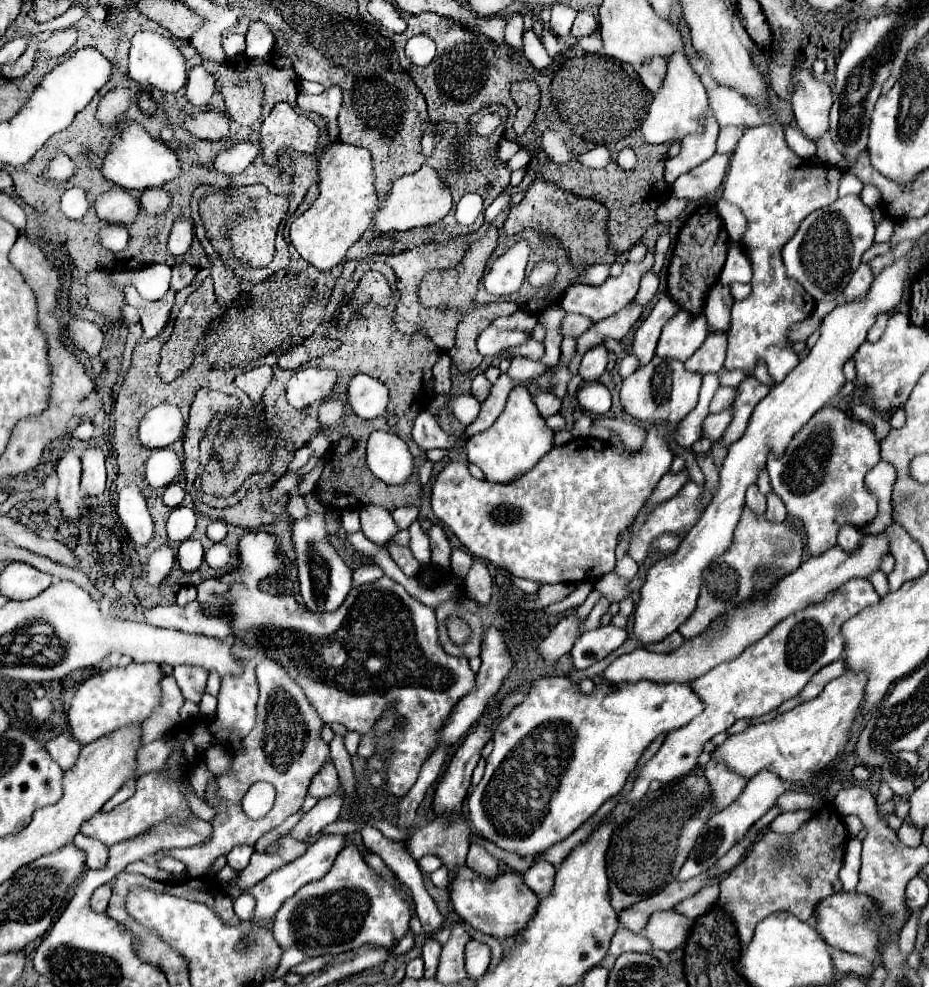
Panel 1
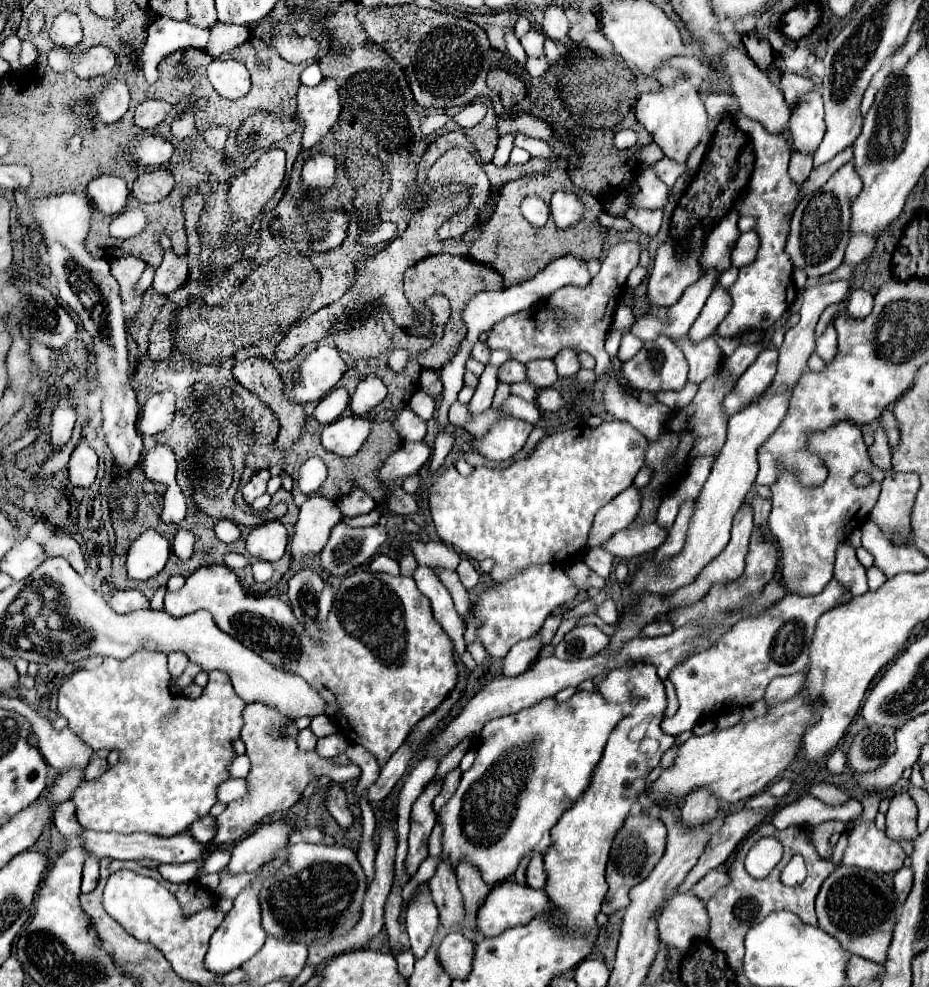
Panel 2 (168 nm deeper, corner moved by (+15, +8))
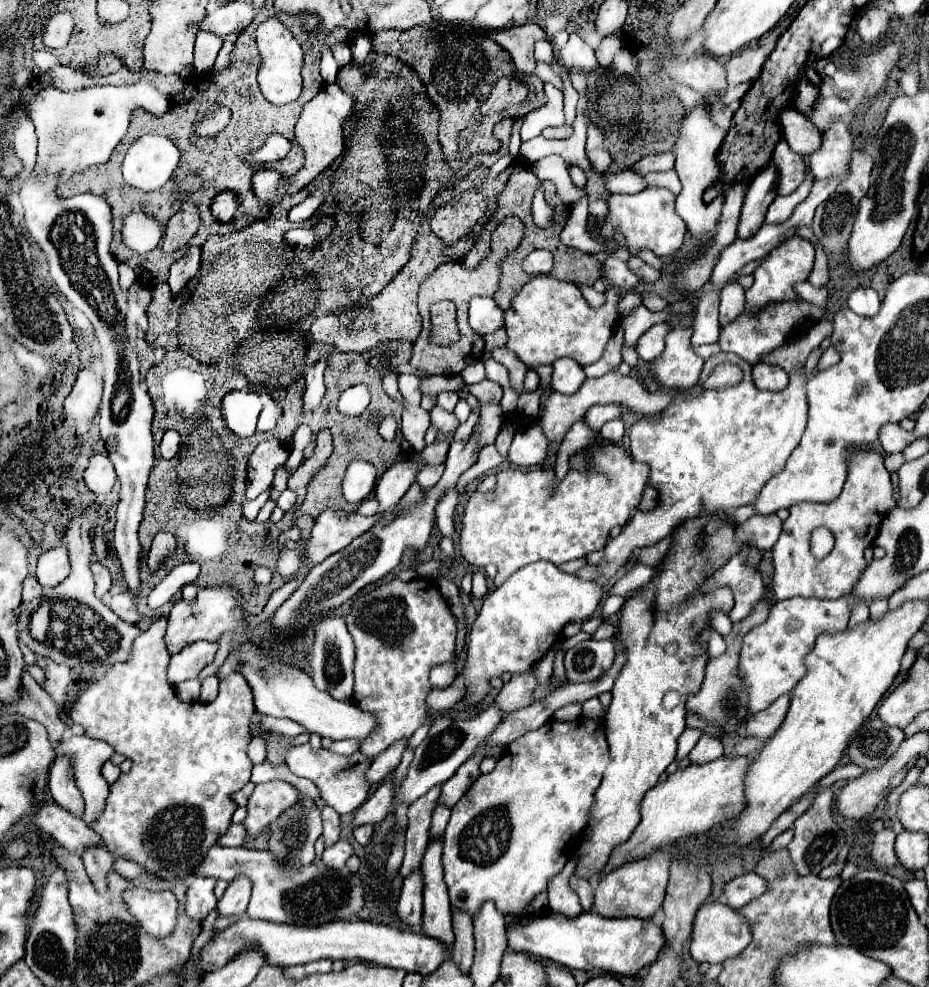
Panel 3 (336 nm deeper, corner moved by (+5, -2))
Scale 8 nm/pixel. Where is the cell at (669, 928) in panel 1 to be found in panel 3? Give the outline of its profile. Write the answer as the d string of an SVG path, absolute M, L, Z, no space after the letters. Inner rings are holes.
M706 902L702 908L698 908L692 928L692 940L690 940L690 956L696 962L708 962L708 964L720 964L726 958L738 956L752 940L748 922L738 916L736 910L728 908L722 902Z

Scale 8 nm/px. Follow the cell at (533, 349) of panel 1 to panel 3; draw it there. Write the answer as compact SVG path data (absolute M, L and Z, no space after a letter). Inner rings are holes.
M532 278L514 298L512 306L506 310L506 346L530 370L552 364L554 360L564 356L576 360L580 366L594 364L602 358L608 340L618 328L620 298L620 290L608 288L604 304L600 308L590 308L576 284L552 278Z

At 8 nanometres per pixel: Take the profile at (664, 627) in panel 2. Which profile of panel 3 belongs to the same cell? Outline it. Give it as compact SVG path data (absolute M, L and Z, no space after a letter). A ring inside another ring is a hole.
M706 628L706 630L700 634L700 642L706 644L706 652L708 652L710 656L720 656L720 654L726 650L726 644L724 644L722 636L720 636L716 630L708 630L708 628Z

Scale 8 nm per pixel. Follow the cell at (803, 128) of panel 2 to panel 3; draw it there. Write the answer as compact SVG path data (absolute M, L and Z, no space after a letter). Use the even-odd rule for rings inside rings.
M834 122L828 130L822 132L822 148L810 154L810 170L816 180L824 180L830 176L844 178L850 164L852 152L852 134L846 124Z

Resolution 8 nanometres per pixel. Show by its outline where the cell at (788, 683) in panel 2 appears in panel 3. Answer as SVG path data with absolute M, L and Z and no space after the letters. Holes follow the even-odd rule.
M784 694L776 702L772 702L766 710L752 714L748 718L746 734L758 736L758 738L764 738L764 740L770 738L780 728L780 724L784 722L788 706L790 706L790 694Z

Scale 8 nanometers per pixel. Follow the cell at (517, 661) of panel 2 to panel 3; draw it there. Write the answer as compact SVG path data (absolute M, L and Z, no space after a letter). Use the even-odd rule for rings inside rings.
M530 668L528 672L522 672L522 674L514 674L512 680L502 686L500 694L496 696L496 702L506 712L524 708L532 702L530 692L536 688L536 684L538 682L536 682L536 676L534 676L534 668Z

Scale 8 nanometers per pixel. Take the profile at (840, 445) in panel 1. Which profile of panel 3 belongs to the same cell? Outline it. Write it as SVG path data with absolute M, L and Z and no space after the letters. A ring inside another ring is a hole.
M852 448L848 452L846 466L848 466L848 478L840 498L828 504L802 502L790 508L790 516L784 522L782 534L772 548L776 566L772 590L776 600L786 600L794 596L822 598L822 600L842 598L850 594L850 588L854 588L858 576L864 572L866 568L864 550L872 546L872 542L878 536L882 520L896 506L894 486L888 470L884 468L884 458L868 448ZM820 526L826 526L836 538L832 552L822 560L814 558L814 554L810 552L810 536Z

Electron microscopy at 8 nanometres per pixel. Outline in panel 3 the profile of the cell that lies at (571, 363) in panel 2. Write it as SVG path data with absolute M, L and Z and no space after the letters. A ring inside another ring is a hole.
M560 358L552 364L552 390L562 394L574 394L586 380L582 366L578 366L572 358Z

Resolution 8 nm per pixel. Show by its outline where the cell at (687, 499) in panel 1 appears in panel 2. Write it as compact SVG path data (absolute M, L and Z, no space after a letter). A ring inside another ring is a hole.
M652 522L652 526L644 526L644 530L618 530L602 544L602 548L616 558L634 558L656 550L666 540L666 536L668 532L656 522Z

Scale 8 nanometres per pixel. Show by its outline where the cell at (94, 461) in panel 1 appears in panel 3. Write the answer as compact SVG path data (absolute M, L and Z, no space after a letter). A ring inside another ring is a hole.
M96 454L90 458L88 468L84 470L84 482L94 494L108 494L114 486L114 468L108 456Z

